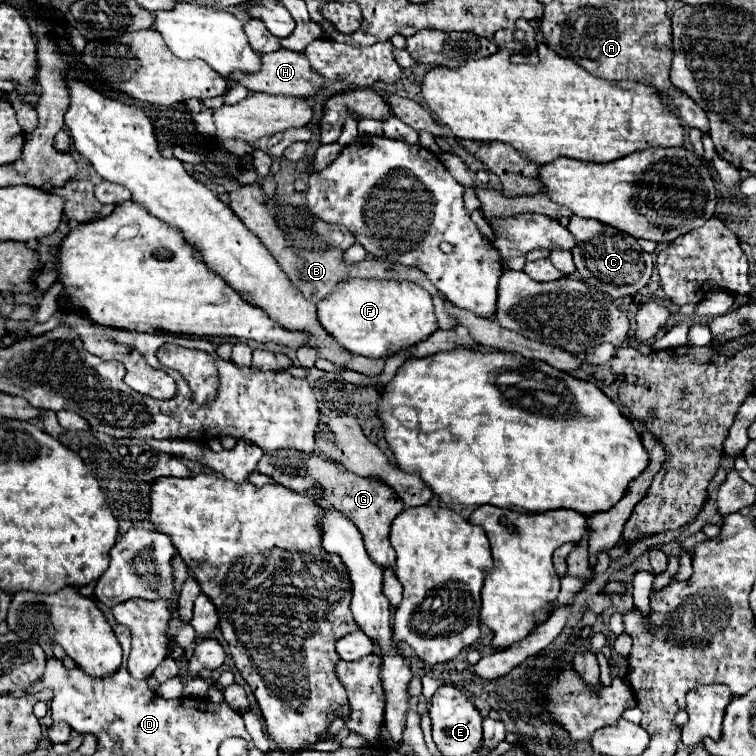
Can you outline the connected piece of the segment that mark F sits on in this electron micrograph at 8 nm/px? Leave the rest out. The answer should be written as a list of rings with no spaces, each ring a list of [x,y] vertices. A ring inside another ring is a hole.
[[[361,278],[347,280],[345,284],[333,288],[333,292],[325,296],[321,304],[317,304],[317,318],[341,348],[365,358],[389,358],[401,348],[427,340],[439,328],[437,318],[433,314],[431,294],[413,282],[397,282],[397,280],[361,280]]]

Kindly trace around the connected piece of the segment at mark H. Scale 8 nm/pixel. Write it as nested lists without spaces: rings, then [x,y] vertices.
[[[281,48],[263,54],[261,72],[255,76],[241,76],[241,84],[253,92],[315,96],[323,88],[323,78],[311,68],[305,54]]]

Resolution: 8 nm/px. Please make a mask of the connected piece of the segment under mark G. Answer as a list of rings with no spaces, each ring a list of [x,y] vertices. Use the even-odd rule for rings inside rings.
[[[277,450],[277,452],[267,452],[261,456],[261,460],[257,462],[257,472],[271,476],[277,484],[305,494],[309,486],[321,486],[321,496],[343,516],[347,516],[349,520],[353,520],[353,524],[359,528],[363,540],[365,540],[365,548],[369,552],[369,556],[373,558],[375,564],[379,564],[381,568],[393,566],[395,564],[395,550],[389,542],[389,528],[391,522],[395,520],[395,516],[399,512],[403,512],[405,504],[403,500],[397,496],[397,492],[385,484],[383,480],[377,478],[363,478],[357,476],[349,470],[339,470],[333,462],[325,460],[323,456],[315,456],[315,454],[303,454],[297,450]]]

